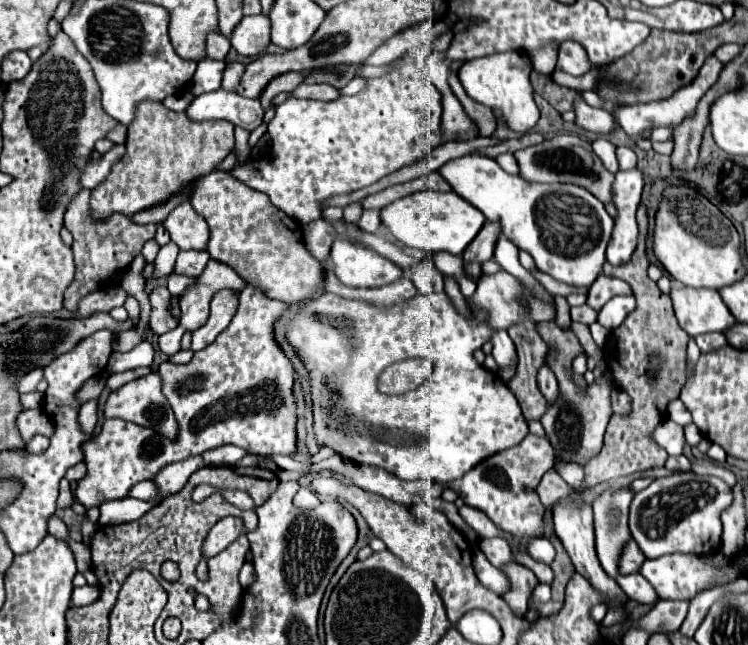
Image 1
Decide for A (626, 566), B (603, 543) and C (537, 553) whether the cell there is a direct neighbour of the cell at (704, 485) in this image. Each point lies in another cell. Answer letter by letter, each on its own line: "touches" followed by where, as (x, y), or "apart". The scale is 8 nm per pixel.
A: touches (639, 547)
B: touches (628, 517)
C: apart

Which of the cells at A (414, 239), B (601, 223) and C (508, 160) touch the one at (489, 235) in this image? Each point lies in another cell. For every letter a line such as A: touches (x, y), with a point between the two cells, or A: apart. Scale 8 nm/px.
A: touches (474, 237)
B: touches (498, 222)
C: apart

